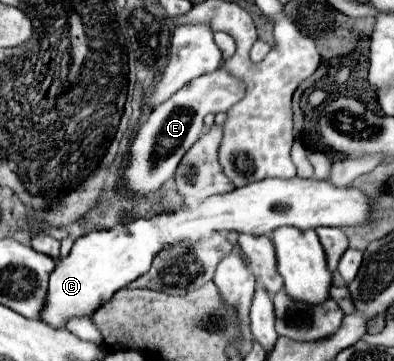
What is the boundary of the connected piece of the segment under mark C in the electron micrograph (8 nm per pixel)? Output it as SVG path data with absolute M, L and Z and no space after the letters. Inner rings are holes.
M265 178L227 194L205 198L199 206L181 208L169 214L155 214L127 224L115 224L109 230L95 230L81 236L71 254L57 262L51 278L47 304L43 312L45 324L63 328L67 318L91 316L103 302L129 282L147 274L153 258L167 248L181 242L197 242L215 232L239 232L253 236L267 236L279 226L295 226L299 230L319 226L363 226L369 220L369 198L357 188L337 188L327 180L303 178Z

